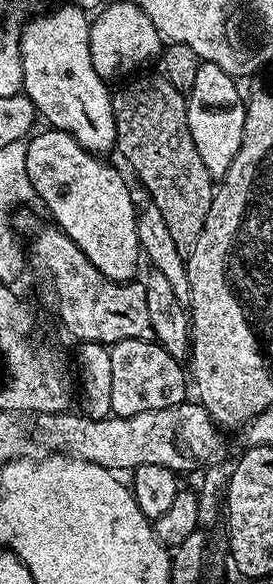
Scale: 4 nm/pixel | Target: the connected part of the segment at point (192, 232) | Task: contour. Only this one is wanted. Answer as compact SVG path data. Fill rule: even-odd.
M164 75L157 77L141 77L130 85L112 94L113 114L115 115L115 131L117 132L116 152L125 156L125 161L137 172L140 188L146 189L159 211L163 214L167 227L171 230L171 239L182 247L192 247L195 239L199 239L199 231L203 231L203 223L207 211L211 211L211 203L215 192L215 178L203 167L203 159L199 159L199 151L195 151L195 139L191 139L191 127L187 127L186 94L175 91Z

